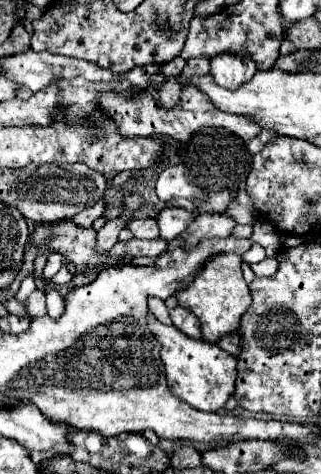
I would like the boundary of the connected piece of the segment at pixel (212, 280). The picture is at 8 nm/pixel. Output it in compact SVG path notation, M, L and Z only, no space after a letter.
M237 254L215 256L195 274L195 280L177 294L177 300L183 308L191 310L199 318L201 338L205 342L215 344L225 334L235 334L241 324L241 316L251 306L251 294L241 272L241 258Z

